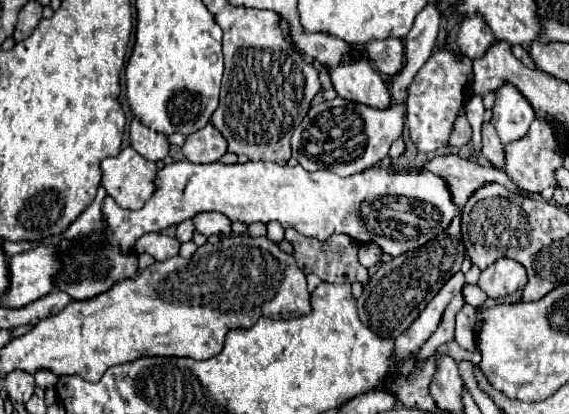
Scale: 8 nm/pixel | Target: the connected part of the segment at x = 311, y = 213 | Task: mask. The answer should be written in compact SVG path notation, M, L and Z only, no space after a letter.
M176 161L172 165L164 165L158 171L158 189L154 195L146 201L146 205L138 211L120 209L112 197L104 199L104 217L108 221L110 229L110 241L120 245L124 253L130 253L134 249L134 241L146 233L160 233L172 225L178 225L186 219L192 219L196 213L202 211L218 211L226 215L230 221L242 221L246 225L250 223L270 223L278 221L284 229L294 227L304 237L314 237L318 241L328 241L334 233L344 233L352 237L358 243L376 243L382 253L388 253L392 257L398 257L406 251L418 249L426 245L428 241L436 239L440 233L448 229L452 219L458 215L458 207L452 199L448 183L426 171L424 167L404 167L396 169L392 165L374 165L370 169L364 169L360 173L354 173L346 179L338 177L336 173L324 169L324 171L306 171L302 165L290 167L290 165L278 165L272 161L248 161L244 165L224 165L224 163L208 163L208 165L196 165L190 161Z

